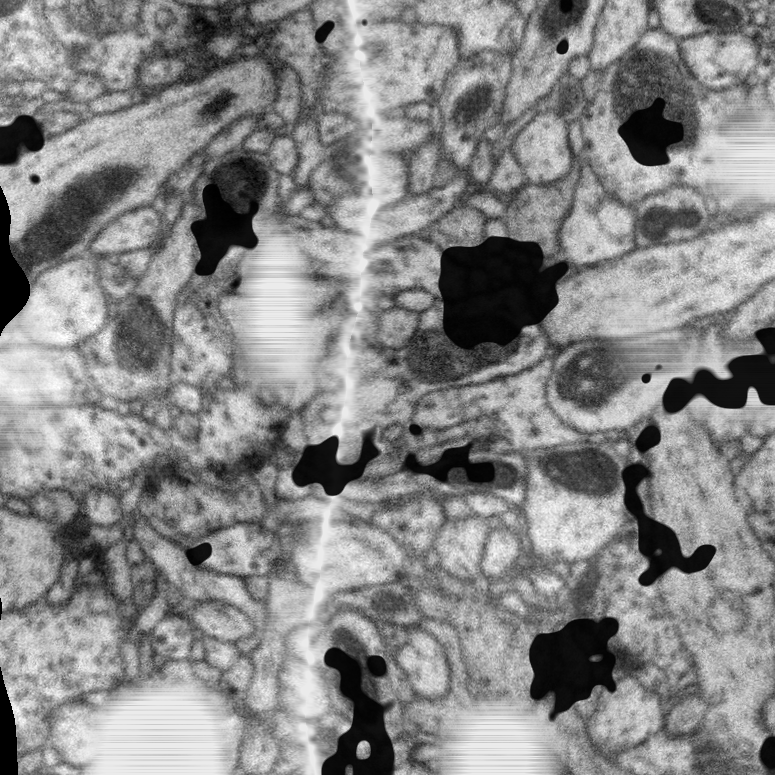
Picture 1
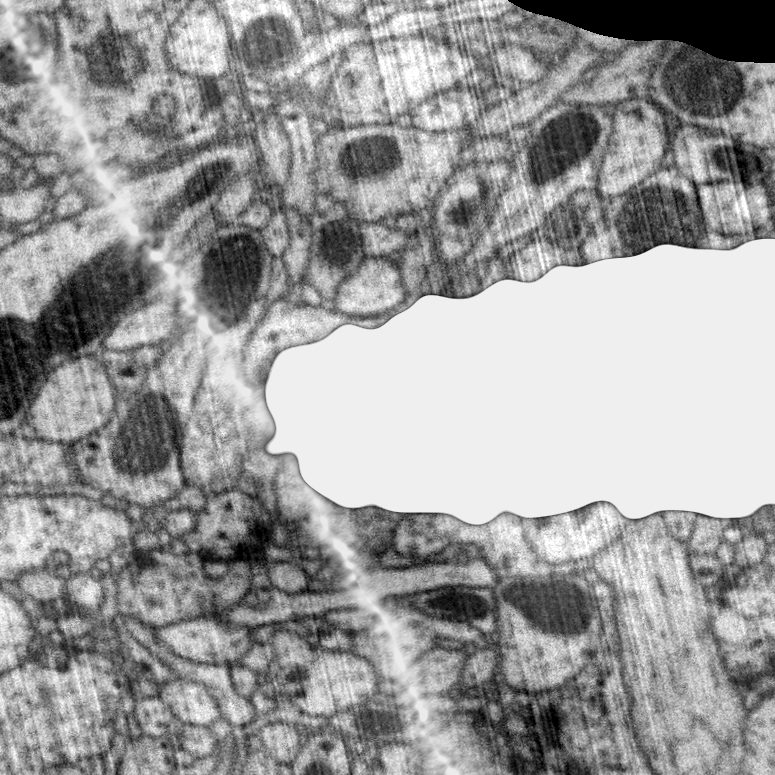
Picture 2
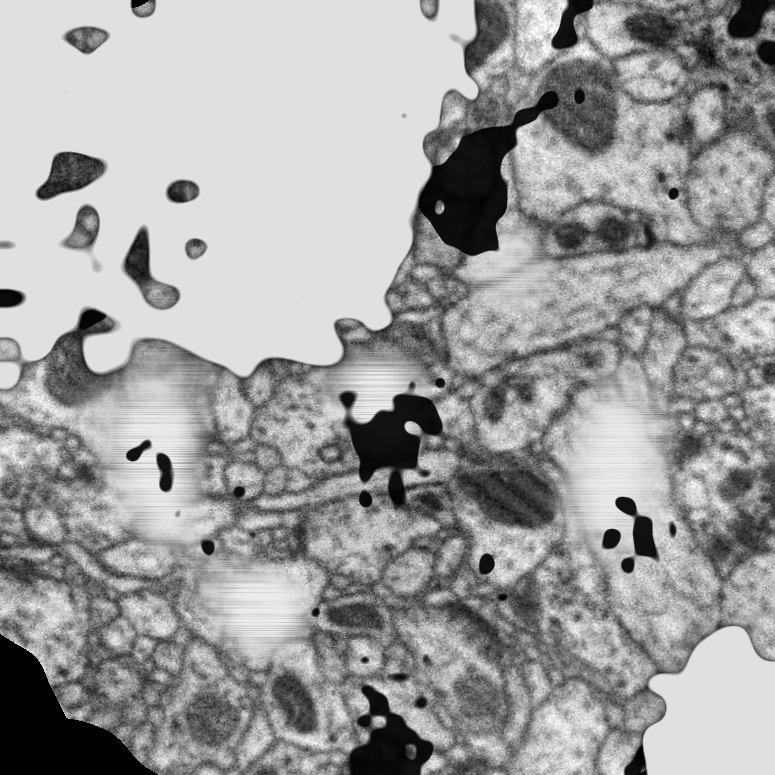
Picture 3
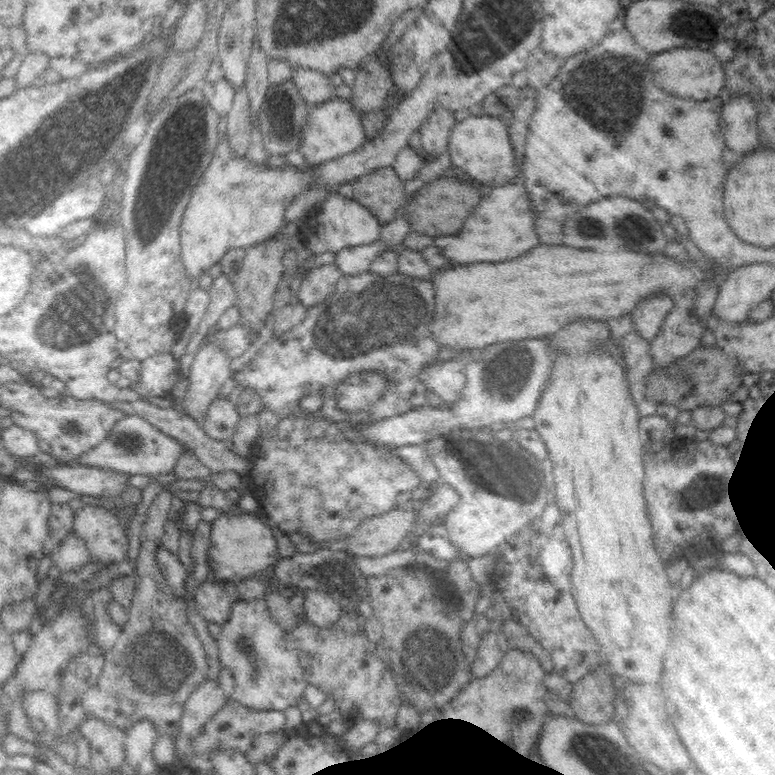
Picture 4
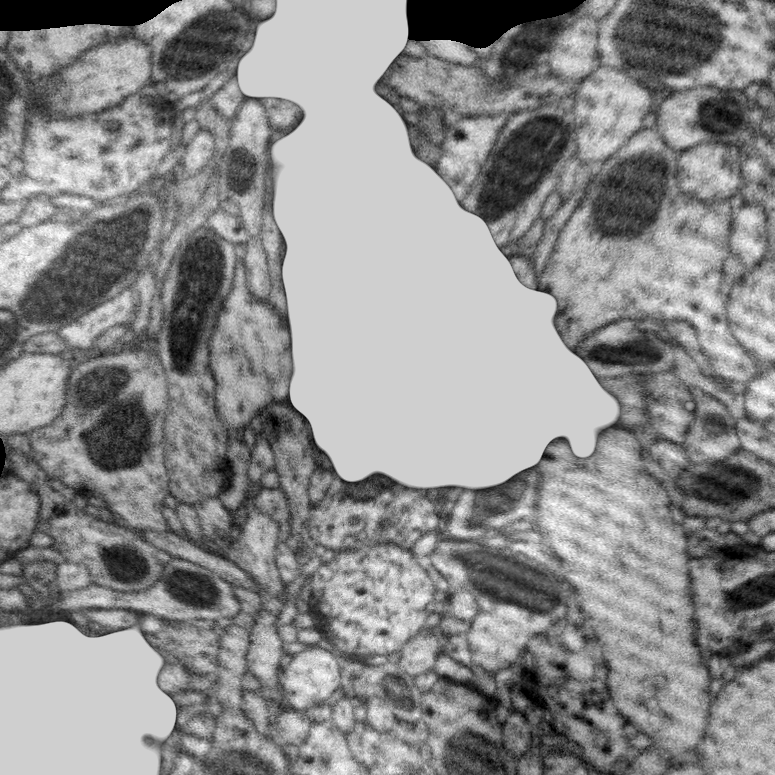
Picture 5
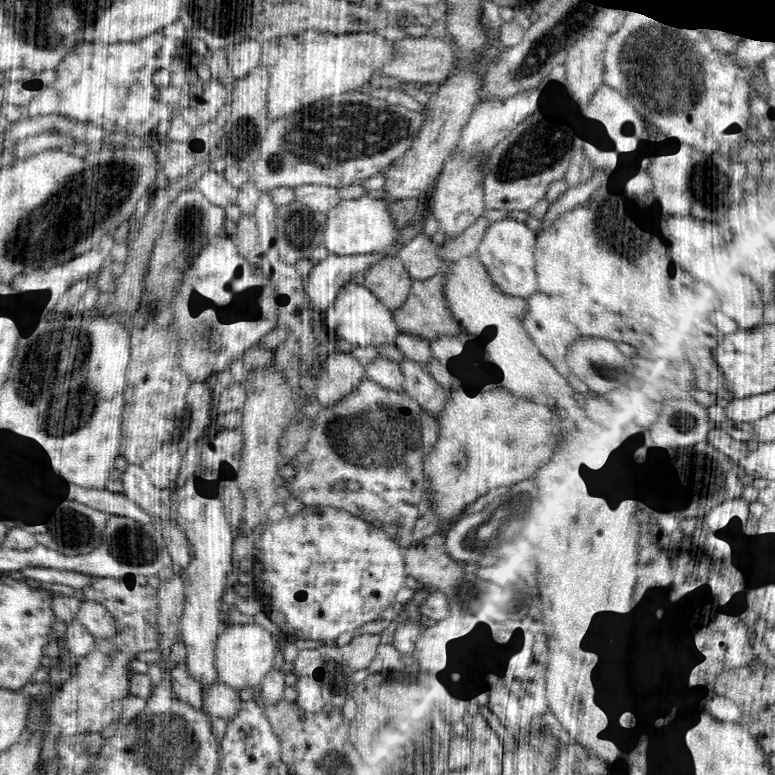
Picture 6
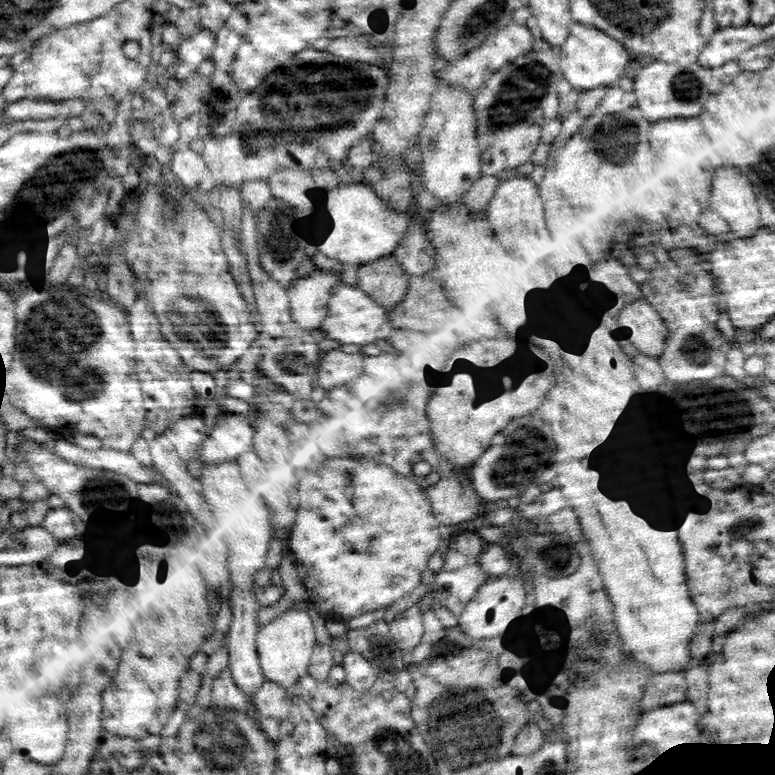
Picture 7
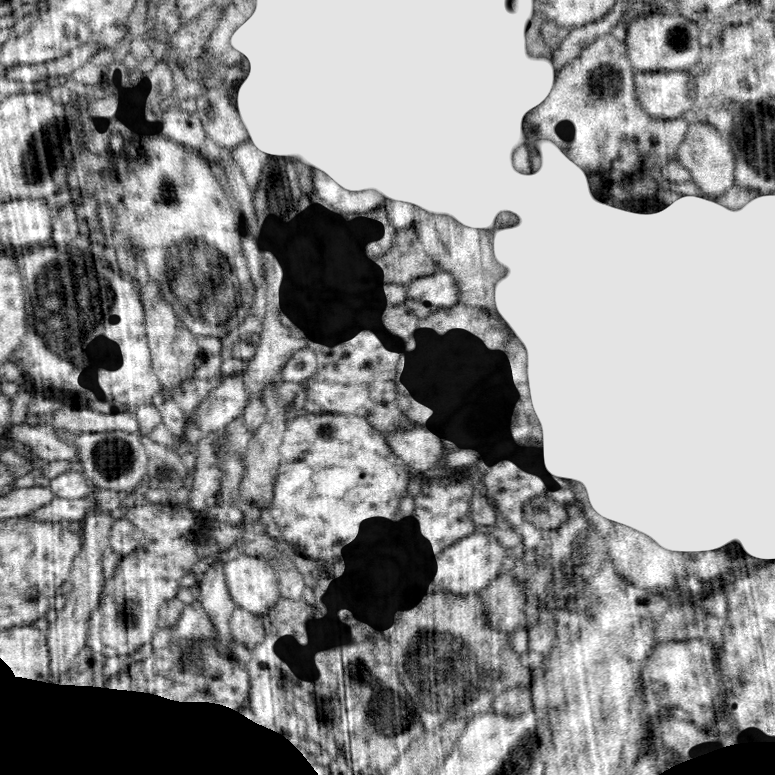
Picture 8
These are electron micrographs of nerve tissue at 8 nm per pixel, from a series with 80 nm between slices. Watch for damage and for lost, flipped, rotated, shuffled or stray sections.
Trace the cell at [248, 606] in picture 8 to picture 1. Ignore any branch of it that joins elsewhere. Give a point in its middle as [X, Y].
[338, 555]

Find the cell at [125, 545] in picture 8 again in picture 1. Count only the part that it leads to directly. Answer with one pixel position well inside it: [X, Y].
[216, 619]

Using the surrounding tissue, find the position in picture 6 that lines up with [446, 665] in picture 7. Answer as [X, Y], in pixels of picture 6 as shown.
[390, 691]

